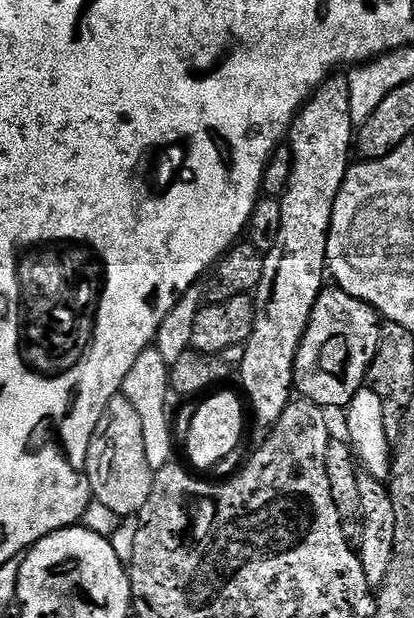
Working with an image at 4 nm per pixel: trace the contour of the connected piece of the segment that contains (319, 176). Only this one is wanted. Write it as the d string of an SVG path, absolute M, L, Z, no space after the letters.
M332 75L328 77L326 83L319 88L317 92L311 96L310 101L300 109L299 114L295 117L295 122L291 125L291 132L289 134L289 144L291 146L291 154L293 155L293 175L289 179L289 187L283 192L283 196L279 201L281 207L281 232L277 235L277 243L273 243L273 251L265 254L263 262L265 263L265 271L261 275L261 283L258 289L253 294L255 303L255 322L253 323L253 331L249 335L247 344L243 346L243 362L239 364L237 370L237 377L243 380L242 392L247 392L246 400L249 402L249 409L255 412L255 417L261 424L267 425L266 427L273 427L281 419L281 415L285 411L285 407L291 400L293 400L293 386L295 383L295 360L297 359L297 351L301 339L305 335L305 331L309 327L309 315L313 315L313 307L317 303L319 294L325 288L323 282L323 273L328 272L327 267L327 240L329 239L329 227L333 219L333 203L337 203L337 195L341 191L341 183L345 179L347 170L352 164L353 158L353 126L351 124L351 112L349 111L349 83L347 77L341 75Z

